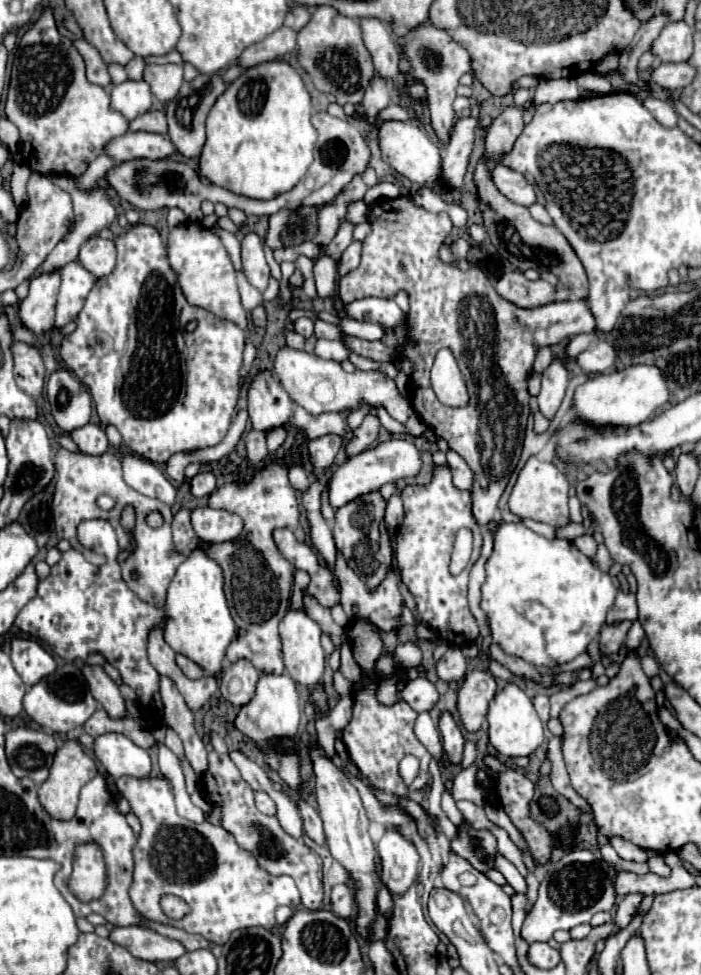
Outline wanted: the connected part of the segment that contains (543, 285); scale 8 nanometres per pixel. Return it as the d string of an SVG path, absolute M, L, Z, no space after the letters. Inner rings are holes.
M519 271L501 275L501 279L497 281L497 289L501 297L509 299L517 307L527 307L527 309L553 301L565 301L569 297L569 291L565 287L553 287L543 279L529 281Z

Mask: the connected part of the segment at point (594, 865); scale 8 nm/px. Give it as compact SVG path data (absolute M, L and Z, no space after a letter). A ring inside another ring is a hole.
M573 851L565 855L545 873L539 885L539 897L521 927L521 937L527 943L549 941L555 931L569 931L575 925L589 923L589 919L599 911L611 911L615 907L613 879L615 871L591 851Z

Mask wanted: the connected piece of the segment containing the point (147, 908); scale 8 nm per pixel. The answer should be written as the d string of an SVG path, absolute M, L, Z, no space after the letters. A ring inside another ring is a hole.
M121 777L119 793L129 801L131 811L141 821L141 833L133 849L135 873L131 885L131 901L147 919L199 933L207 941L223 945L229 935L245 927L275 927L275 909L287 905L299 907L299 891L291 877L273 877L259 867L255 857L235 843L235 837L219 825L195 825L183 819L173 801L167 779L157 777ZM163 895L177 895L187 901L191 911L183 919L169 919L161 909Z

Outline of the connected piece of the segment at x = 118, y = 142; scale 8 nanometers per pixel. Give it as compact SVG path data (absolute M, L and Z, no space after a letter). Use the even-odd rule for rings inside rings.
M137 131L109 141L109 145L105 145L105 153L109 153L117 163L131 159L165 159L173 153L173 143L165 135Z

